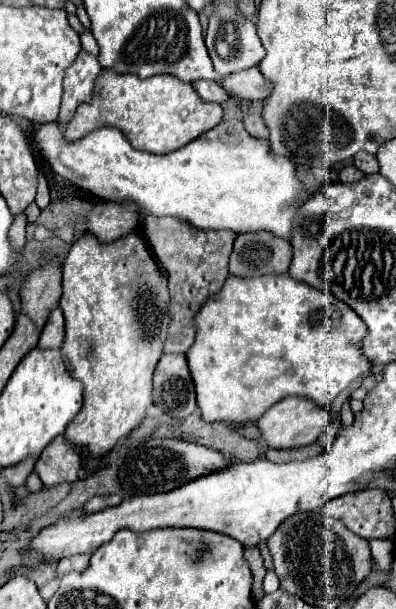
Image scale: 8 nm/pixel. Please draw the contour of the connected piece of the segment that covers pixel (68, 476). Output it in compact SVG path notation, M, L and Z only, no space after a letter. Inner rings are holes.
M60 435L44 449L34 471L42 479L44 487L56 487L62 483L76 483L78 471L80 471L80 455Z

